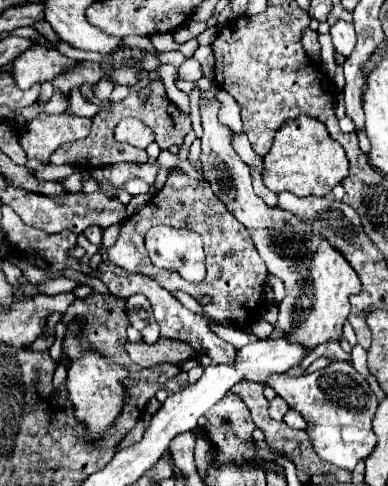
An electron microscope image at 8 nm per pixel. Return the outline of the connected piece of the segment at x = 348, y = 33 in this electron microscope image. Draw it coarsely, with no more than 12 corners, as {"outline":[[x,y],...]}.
{"outline":[[337,20],[331,36],[337,54],[349,56],[355,48],[353,22]]}

